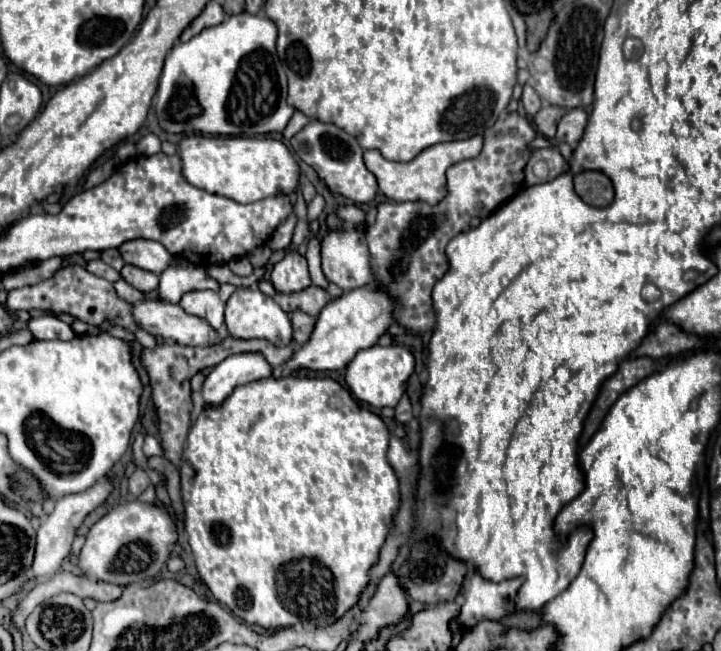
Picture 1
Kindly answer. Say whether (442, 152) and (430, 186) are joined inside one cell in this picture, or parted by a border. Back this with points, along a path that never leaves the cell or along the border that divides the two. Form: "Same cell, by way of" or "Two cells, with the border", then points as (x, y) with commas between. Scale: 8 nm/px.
Same cell, by way of (440, 170)

